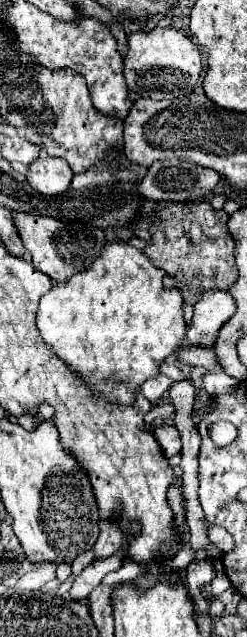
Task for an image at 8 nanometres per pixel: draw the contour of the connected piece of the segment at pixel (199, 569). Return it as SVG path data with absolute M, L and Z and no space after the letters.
M204 559L204 561L192 561L186 569L186 587L190 591L190 595L194 595L198 599L198 607L202 611L208 611L208 603L202 597L202 589L206 583L210 583L216 577L214 565L212 561Z

